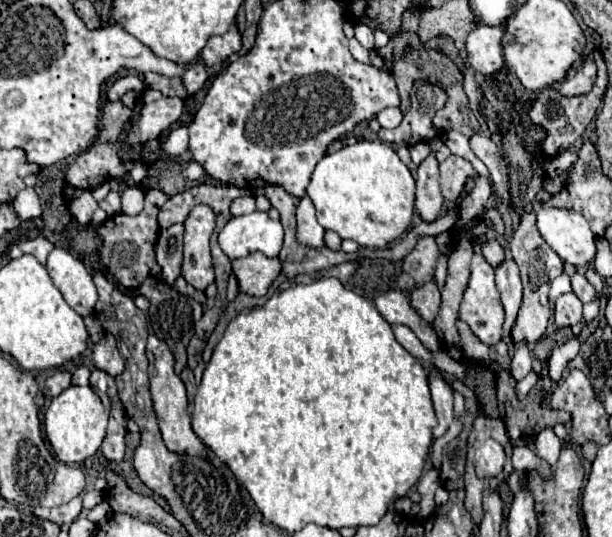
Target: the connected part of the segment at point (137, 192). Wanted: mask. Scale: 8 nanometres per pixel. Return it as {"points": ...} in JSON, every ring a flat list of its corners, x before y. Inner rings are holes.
{"points":[[132,186,132,188,126,188,124,194,122,194,122,212,128,214,128,216,136,216,140,214,140,210,144,208,144,194,140,188]]}

